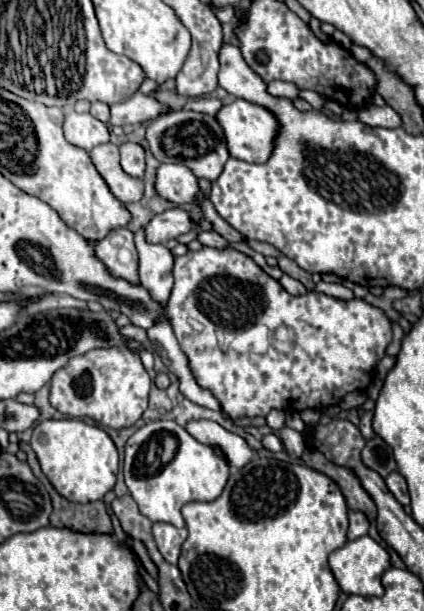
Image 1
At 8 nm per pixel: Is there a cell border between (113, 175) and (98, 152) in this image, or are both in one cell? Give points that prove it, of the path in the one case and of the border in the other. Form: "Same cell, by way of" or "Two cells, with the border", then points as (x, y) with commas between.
Same cell, by way of (111, 162)

